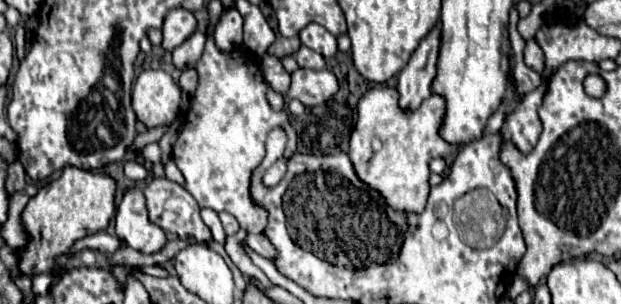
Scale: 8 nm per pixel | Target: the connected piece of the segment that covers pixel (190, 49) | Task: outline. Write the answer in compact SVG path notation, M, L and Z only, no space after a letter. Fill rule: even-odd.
M196 31L190 39L186 39L180 47L176 47L172 51L172 63L176 69L186 71L188 67L194 67L196 61L200 59L202 51L204 51L204 43L206 43L206 35Z

